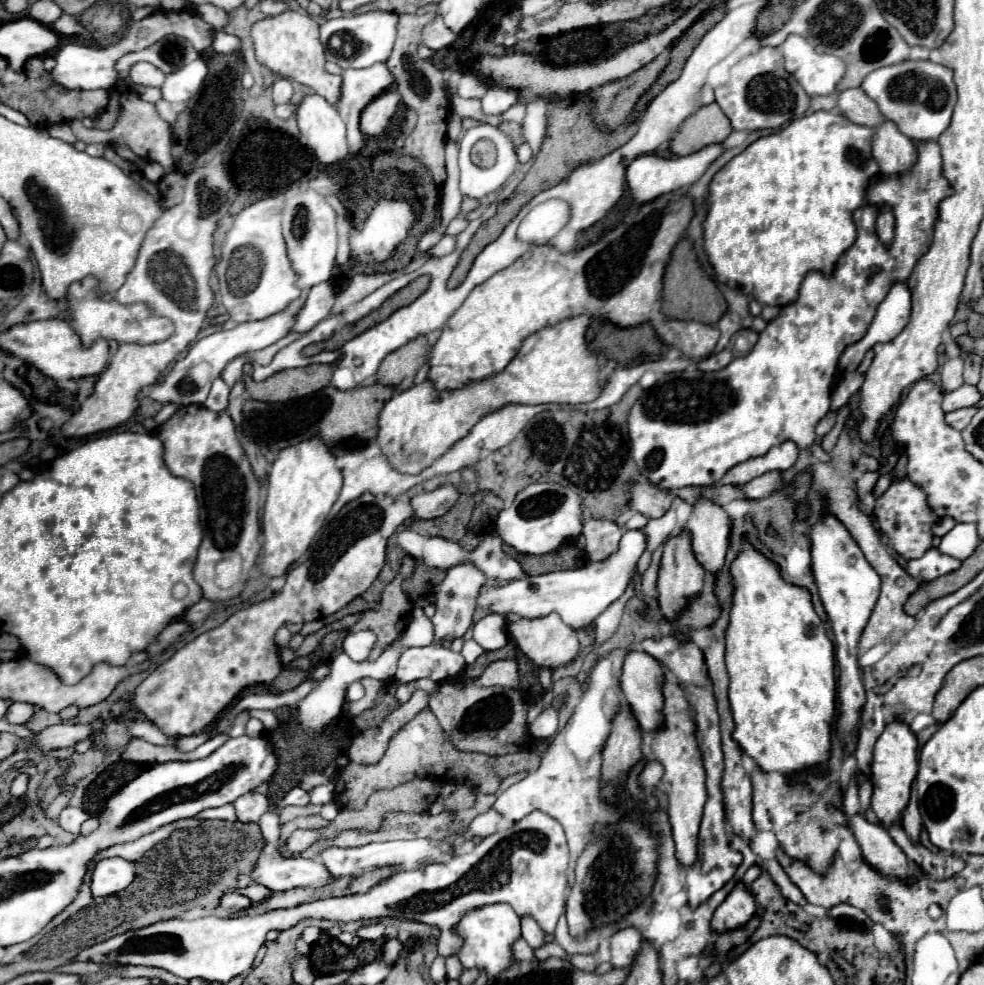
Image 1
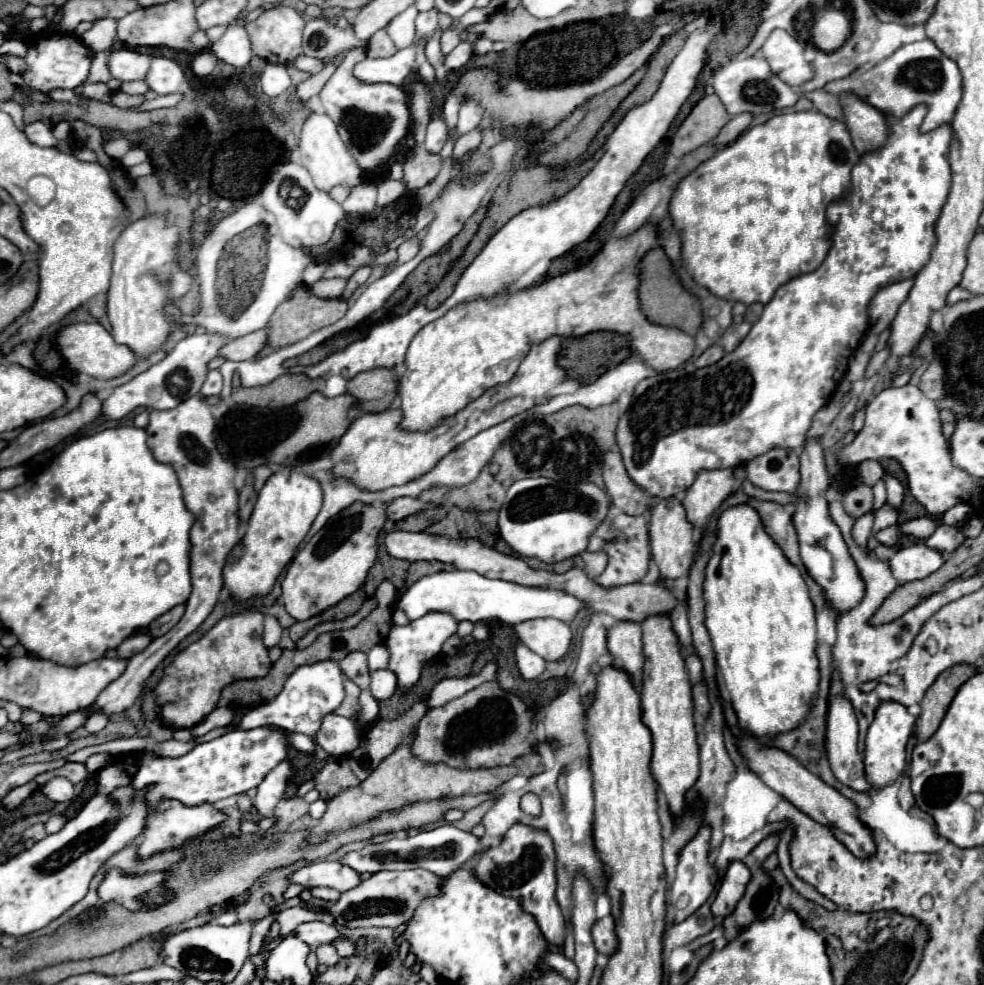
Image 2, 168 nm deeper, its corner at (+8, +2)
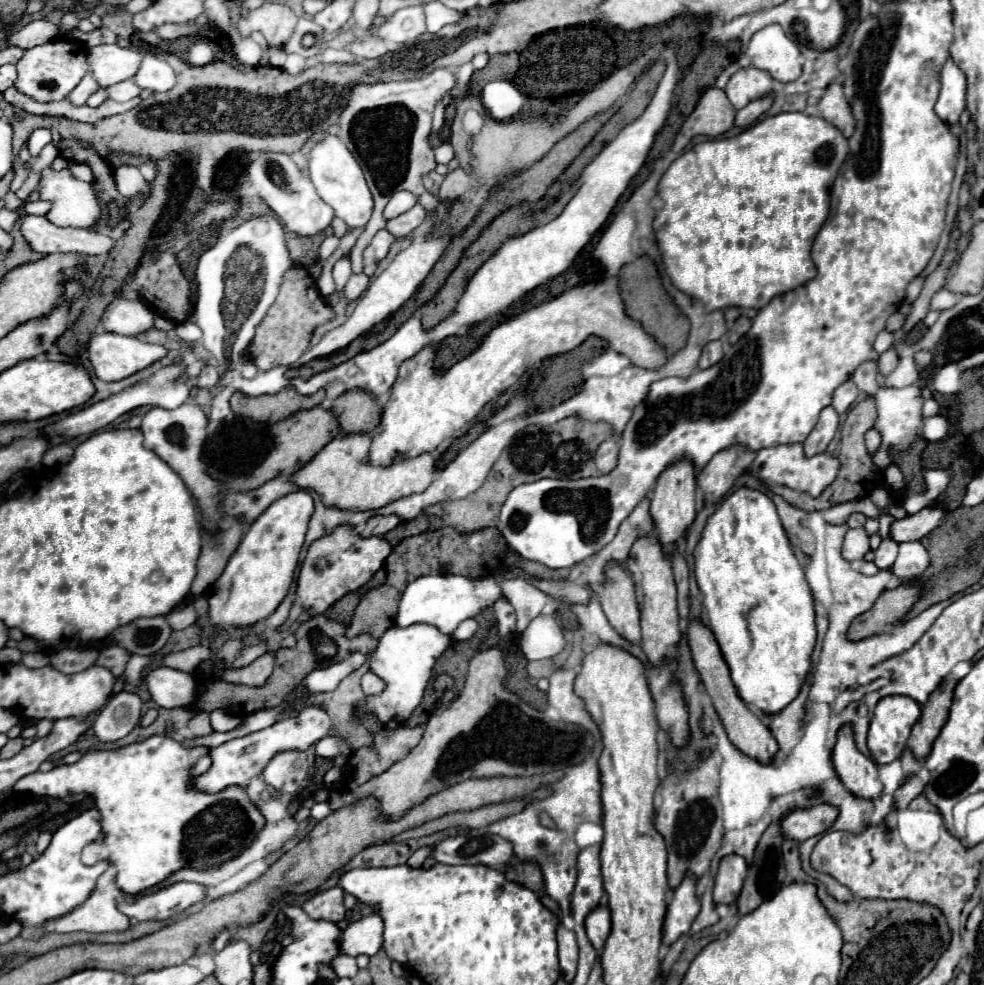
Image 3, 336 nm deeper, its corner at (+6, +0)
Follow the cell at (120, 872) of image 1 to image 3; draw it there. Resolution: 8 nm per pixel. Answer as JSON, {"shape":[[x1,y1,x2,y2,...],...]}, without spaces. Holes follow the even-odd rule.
{"shape":[[177,882,173,886,161,888,157,892,147,892,137,896,137,902,123,902,119,904,119,910,137,920,167,920,173,916,179,916,181,912,189,910,195,904,201,904,207,898,207,888,193,882]]}

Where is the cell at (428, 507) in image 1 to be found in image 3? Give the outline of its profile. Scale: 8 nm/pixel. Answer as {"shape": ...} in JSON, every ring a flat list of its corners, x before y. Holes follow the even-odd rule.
{"shape":[[373,516,369,518,361,528,359,528,359,536,369,538,369,536,383,536,389,530,393,530,401,520,397,516]]}

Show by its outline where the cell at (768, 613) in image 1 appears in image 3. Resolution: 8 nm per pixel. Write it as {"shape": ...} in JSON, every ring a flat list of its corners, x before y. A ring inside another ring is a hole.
{"shape":[[747,486,729,494,707,518,693,556,702,620,721,646,739,696,765,714,781,712,797,698,811,666,815,608,773,500]]}

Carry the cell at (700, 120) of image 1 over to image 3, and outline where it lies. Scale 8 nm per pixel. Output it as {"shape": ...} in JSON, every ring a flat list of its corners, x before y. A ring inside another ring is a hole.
{"shape":[[711,86,701,96,695,110,681,126,681,130,673,142,673,150,681,152,689,144,689,140,697,134,721,136,723,132,727,132,733,126,733,120,735,120,735,108,727,100,727,94,723,90]]}

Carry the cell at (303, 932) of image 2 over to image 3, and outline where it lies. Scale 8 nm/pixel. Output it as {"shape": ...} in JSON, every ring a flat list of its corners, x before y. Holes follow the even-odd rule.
{"shape":[[367,914,357,922,351,922,339,936,341,952,347,956,367,954,373,956,383,944,383,920,375,914]]}

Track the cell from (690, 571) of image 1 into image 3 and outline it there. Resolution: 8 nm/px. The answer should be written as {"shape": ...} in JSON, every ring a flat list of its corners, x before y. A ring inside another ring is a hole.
{"shape":[[683,458,671,466,667,466,657,482,655,482,655,488,651,492,651,514,653,514,653,520,655,520,655,526,657,526,657,536,661,540,661,544,667,546,669,544,675,544,685,532,687,528,691,526,691,522,695,520,695,514,697,514,697,508,695,508,695,490,697,490,697,480,695,480,695,468,693,468,693,462]]}

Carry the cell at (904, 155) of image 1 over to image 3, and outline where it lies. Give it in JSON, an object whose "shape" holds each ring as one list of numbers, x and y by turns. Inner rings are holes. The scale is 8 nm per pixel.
{"shape":[[831,82,823,94,823,98,819,100,817,108,821,110,821,116,833,124,837,130,841,130,841,134,845,138,851,136,851,132,855,130,855,120,851,116,851,106,847,104,845,96,843,96,843,86,837,82]]}

